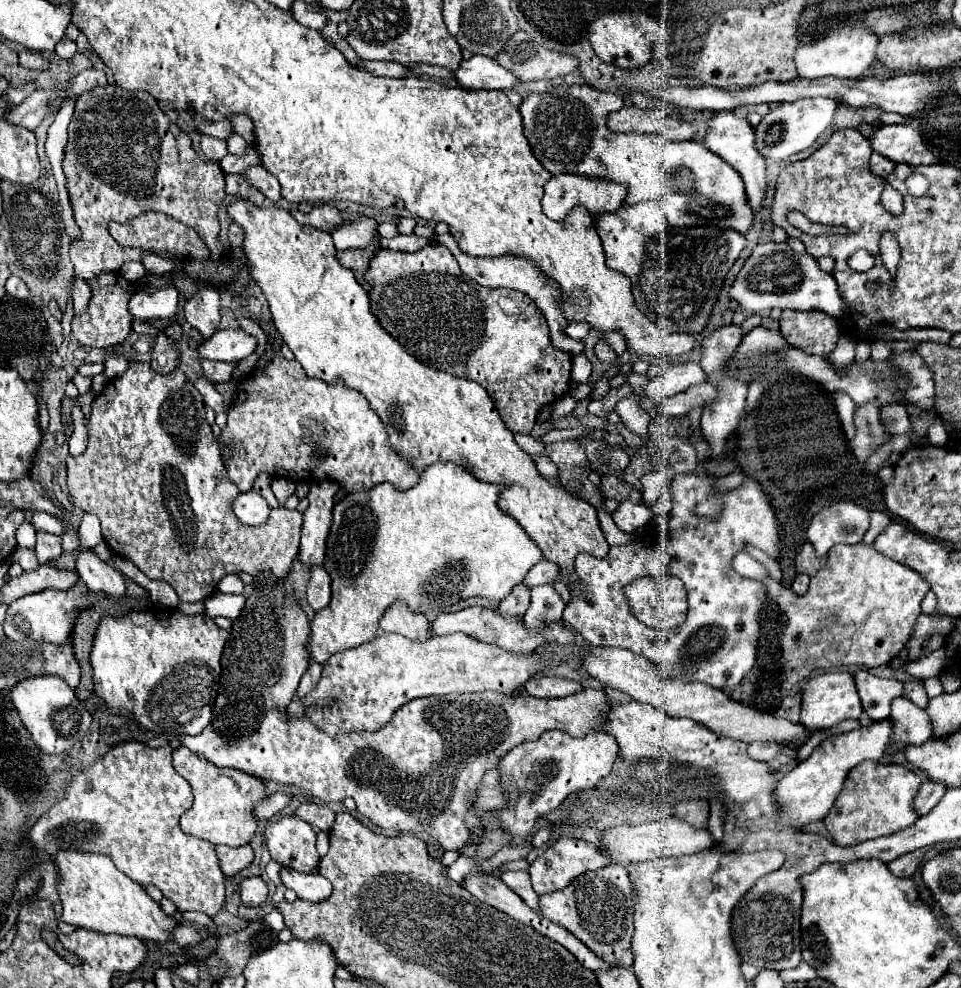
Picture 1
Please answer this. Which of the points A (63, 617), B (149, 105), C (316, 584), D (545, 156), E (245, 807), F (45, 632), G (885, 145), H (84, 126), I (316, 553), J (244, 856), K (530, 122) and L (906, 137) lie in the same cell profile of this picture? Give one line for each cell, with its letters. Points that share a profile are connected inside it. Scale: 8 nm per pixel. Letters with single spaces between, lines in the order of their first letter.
A F
B H
C
D K
E
G L
I
J

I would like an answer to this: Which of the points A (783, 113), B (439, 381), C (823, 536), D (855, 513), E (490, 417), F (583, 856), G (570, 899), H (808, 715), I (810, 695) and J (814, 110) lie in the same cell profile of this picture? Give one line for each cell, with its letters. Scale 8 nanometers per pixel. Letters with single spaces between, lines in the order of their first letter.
A J
B E
C D
F
G
H I

